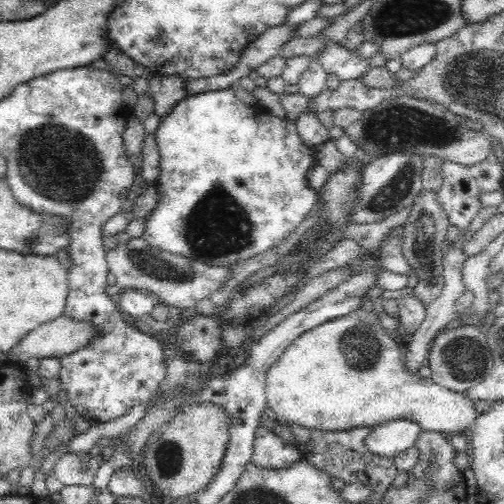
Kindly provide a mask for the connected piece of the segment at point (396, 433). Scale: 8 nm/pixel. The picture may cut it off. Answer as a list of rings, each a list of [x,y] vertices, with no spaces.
[[[390,420],[372,427],[366,434],[364,445],[374,455],[392,459],[399,452],[415,446],[420,426],[410,420]]]

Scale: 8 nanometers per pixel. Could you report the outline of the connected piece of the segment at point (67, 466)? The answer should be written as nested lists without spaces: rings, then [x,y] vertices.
[[[66,452],[52,473],[63,486],[91,486],[101,464],[89,452]]]

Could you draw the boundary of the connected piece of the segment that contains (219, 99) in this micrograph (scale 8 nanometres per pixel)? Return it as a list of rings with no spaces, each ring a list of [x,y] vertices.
[[[235,86],[216,90],[212,92],[202,92],[188,96],[180,100],[164,118],[160,120],[155,132],[155,140],[159,150],[160,175],[158,177],[159,186],[157,192],[160,193],[160,200],[156,202],[156,208],[146,216],[146,228],[144,228],[143,239],[150,245],[170,254],[184,256],[189,260],[198,260],[214,267],[228,267],[238,261],[246,260],[257,254],[266,252],[272,247],[277,247],[300,226],[302,220],[310,214],[317,202],[319,192],[309,186],[306,174],[315,164],[317,164],[316,151],[314,147],[304,145],[298,135],[296,123],[285,118],[269,114],[266,110],[257,106],[245,105],[234,95]]]

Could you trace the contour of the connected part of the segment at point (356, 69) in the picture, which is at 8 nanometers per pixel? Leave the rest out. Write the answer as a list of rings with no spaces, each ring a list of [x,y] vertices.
[[[330,41],[315,58],[328,74],[336,75],[342,81],[360,79],[371,68],[370,59],[364,59],[354,51],[348,51],[340,44]]]

